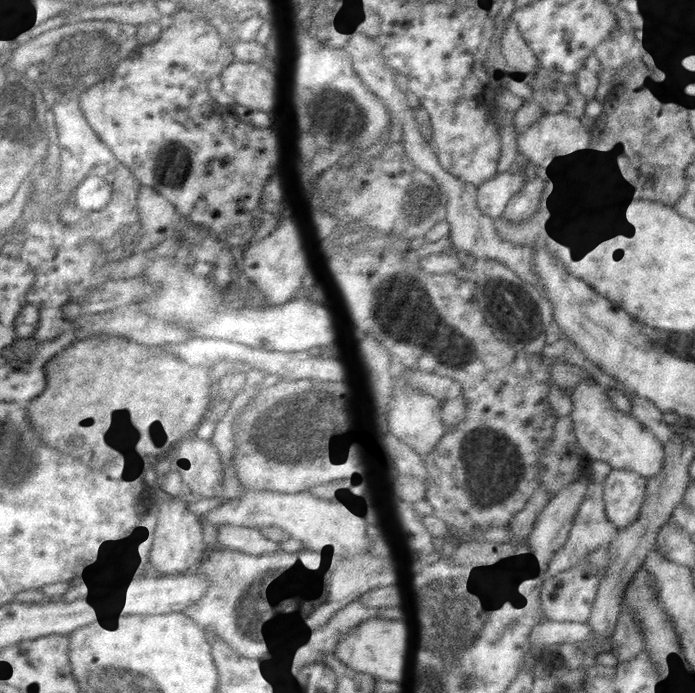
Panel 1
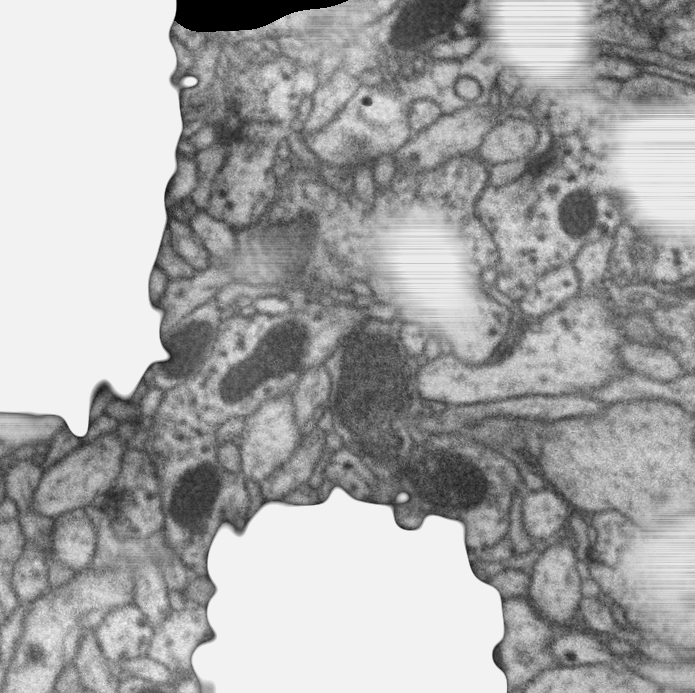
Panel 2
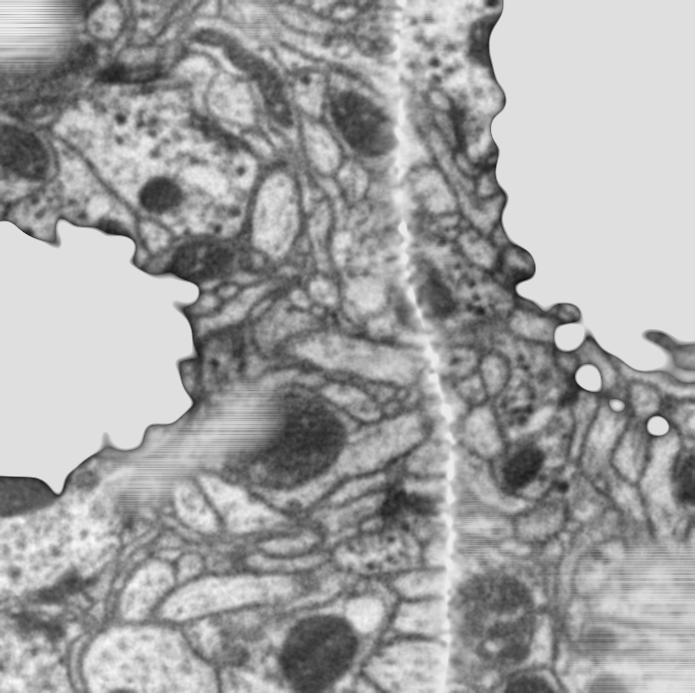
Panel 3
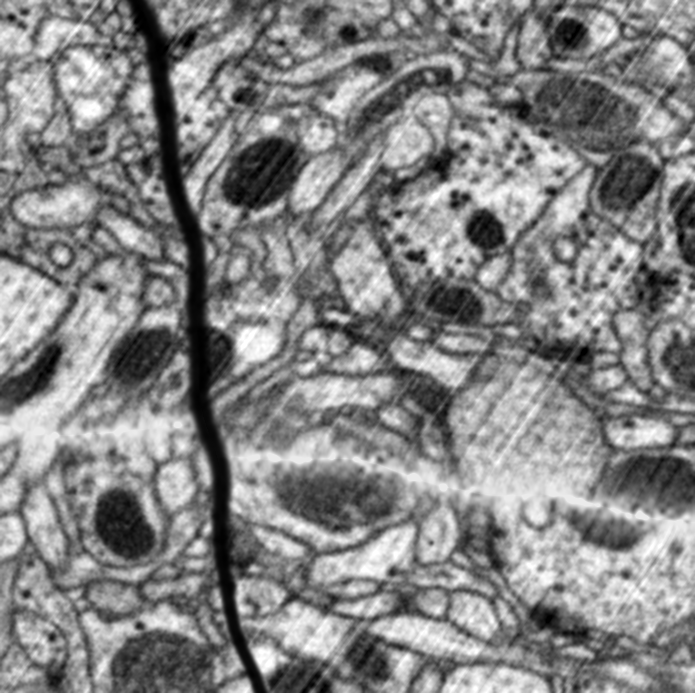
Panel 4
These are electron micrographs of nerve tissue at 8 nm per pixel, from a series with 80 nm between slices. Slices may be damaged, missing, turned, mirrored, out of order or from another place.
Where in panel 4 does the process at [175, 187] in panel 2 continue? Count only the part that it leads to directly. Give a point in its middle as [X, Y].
[72, 204]

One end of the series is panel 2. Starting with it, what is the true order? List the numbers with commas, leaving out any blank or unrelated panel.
2, 1, 4, 3

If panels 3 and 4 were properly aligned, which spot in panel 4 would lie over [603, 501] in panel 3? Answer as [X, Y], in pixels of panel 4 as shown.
[35, 570]

